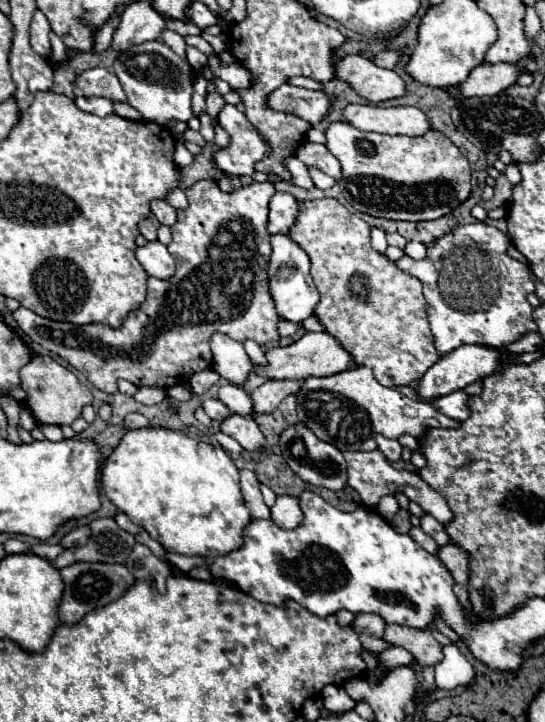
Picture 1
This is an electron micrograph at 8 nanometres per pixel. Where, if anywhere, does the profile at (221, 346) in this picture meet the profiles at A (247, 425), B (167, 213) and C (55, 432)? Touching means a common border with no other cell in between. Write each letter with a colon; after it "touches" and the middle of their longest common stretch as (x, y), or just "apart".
A: apart
B: apart
C: apart

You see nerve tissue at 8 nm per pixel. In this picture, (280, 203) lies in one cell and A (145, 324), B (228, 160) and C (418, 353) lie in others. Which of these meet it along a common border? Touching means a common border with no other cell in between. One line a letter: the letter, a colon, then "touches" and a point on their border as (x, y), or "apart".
A: touches (268, 214)
B: apart
C: touches (295, 217)

